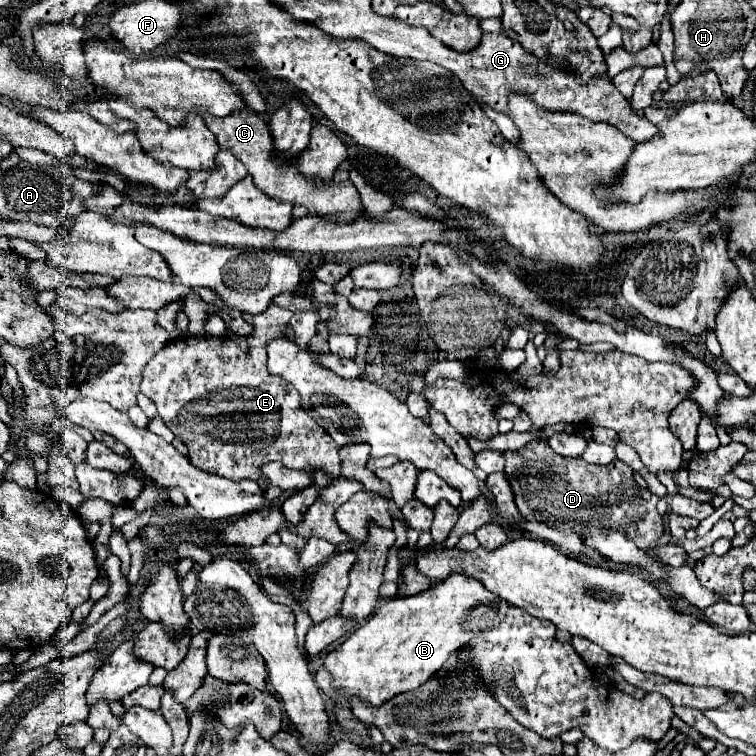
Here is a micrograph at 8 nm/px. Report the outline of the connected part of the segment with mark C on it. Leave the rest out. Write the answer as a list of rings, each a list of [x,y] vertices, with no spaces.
[[[246,107],[244,111],[236,111],[230,117],[224,119],[214,119],[210,121],[210,117],[206,117],[208,121],[208,129],[216,135],[220,149],[232,151],[232,155],[236,155],[236,159],[240,159],[248,173],[254,179],[254,185],[260,187],[268,197],[284,201],[284,203],[292,203],[292,205],[304,205],[308,209],[312,209],[312,203],[328,203],[328,205],[338,205],[338,211],[334,213],[324,213],[320,217],[324,219],[354,219],[358,215],[366,215],[362,209],[362,201],[360,195],[354,187],[352,181],[346,183],[330,183],[330,185],[312,185],[308,179],[304,179],[294,165],[282,169],[276,167],[272,161],[272,135],[270,129],[266,125],[266,121],[262,121],[250,107]]]

